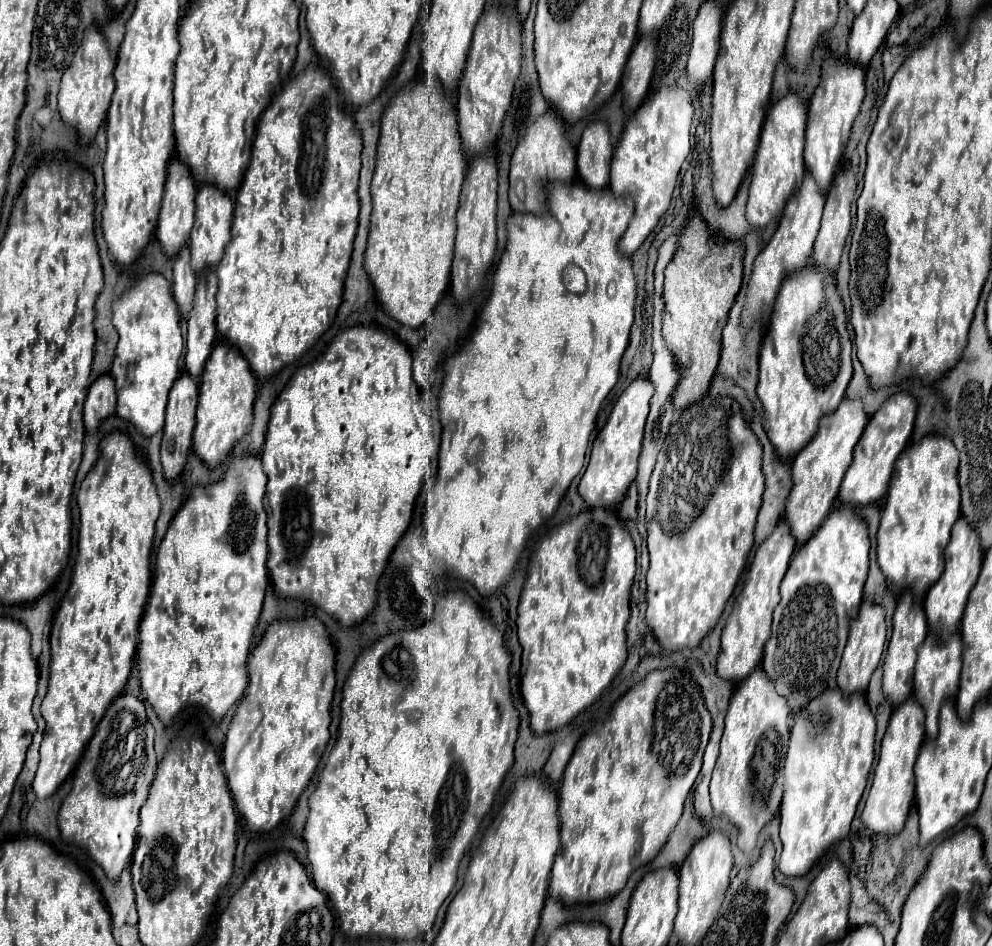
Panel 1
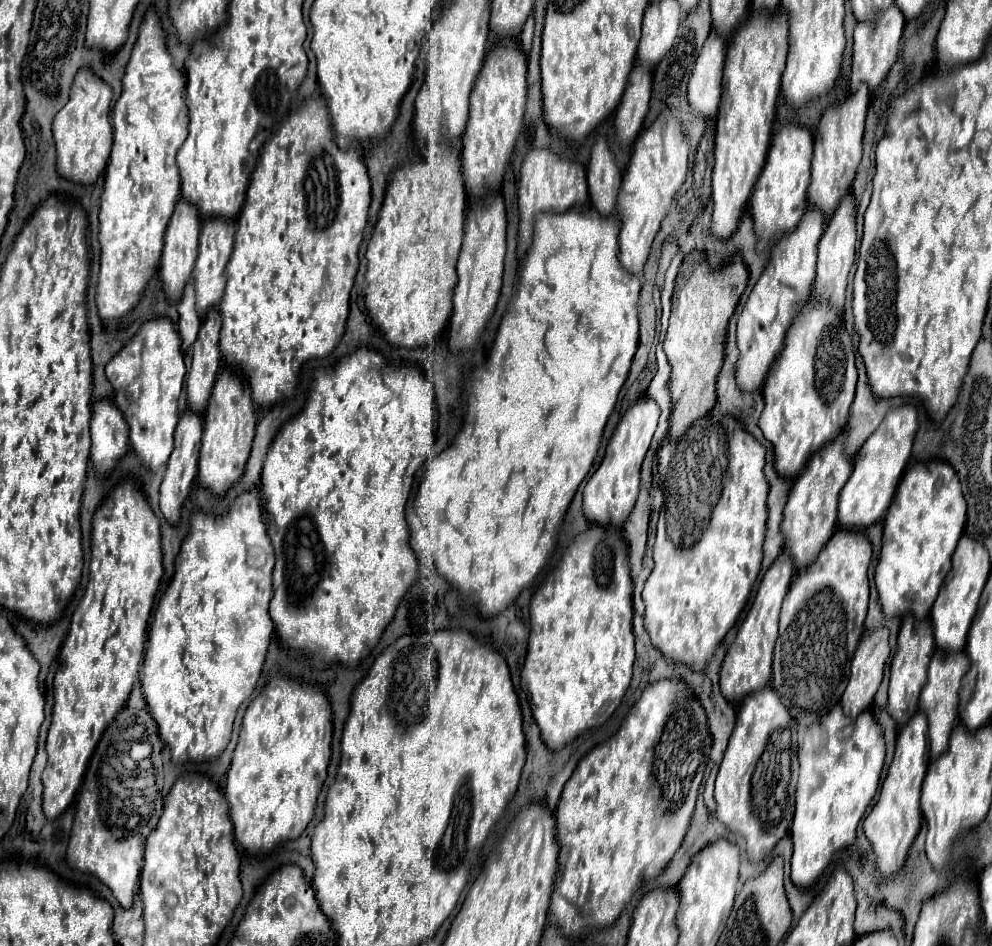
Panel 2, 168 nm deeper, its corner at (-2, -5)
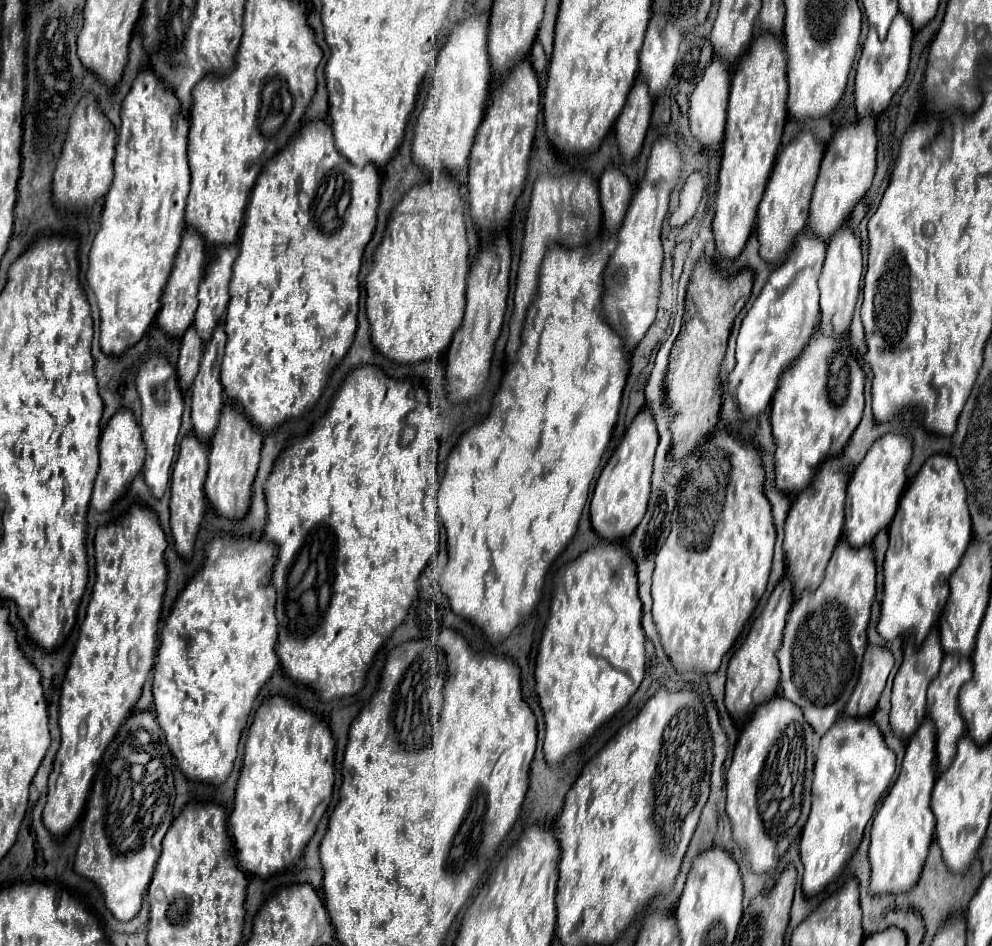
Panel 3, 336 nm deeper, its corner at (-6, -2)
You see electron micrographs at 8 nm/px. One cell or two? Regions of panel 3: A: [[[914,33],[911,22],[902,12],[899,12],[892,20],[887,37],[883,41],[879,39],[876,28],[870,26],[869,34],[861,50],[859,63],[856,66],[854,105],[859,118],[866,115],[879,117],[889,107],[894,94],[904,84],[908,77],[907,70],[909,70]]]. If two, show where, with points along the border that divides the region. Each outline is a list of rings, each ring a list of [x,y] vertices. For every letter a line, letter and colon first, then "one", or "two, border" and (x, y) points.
A: one

